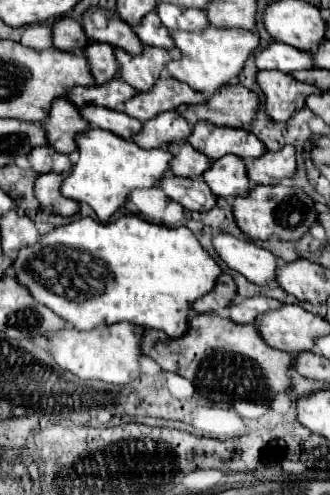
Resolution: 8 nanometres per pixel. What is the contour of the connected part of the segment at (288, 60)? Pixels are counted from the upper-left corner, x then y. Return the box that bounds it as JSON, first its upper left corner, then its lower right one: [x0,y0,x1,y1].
[254,41,312,73]

